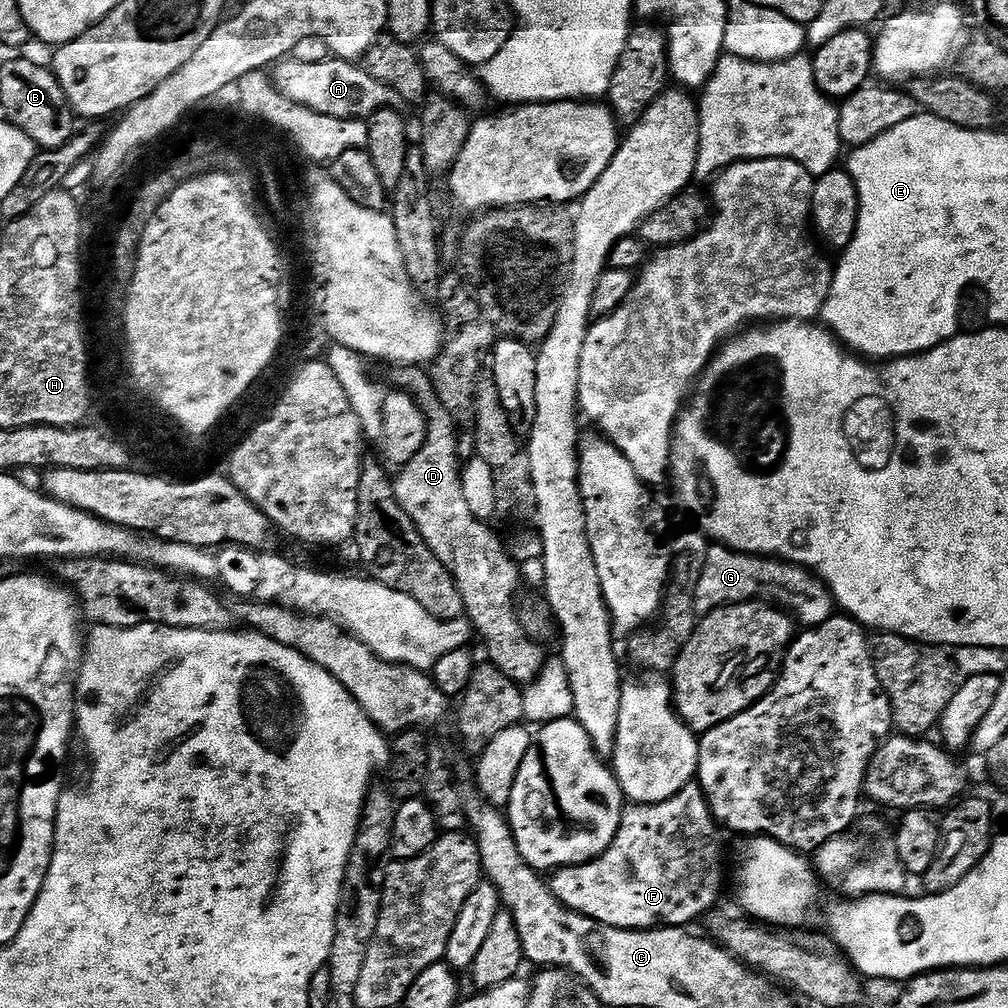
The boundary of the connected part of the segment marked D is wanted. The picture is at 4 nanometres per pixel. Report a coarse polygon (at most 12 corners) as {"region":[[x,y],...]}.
{"region":[[420,366],[391,369],[428,441],[394,483],[454,578],[487,659],[544,669],[516,613],[521,565],[462,492],[457,420]]}

